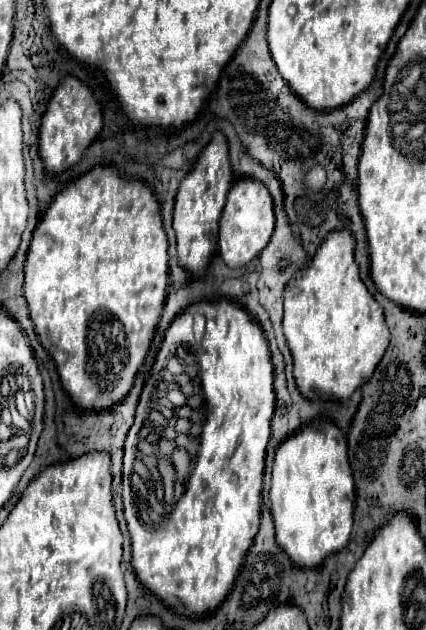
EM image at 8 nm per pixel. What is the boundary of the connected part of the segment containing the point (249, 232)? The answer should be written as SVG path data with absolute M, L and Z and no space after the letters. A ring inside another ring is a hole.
M242 178L242 180L234 182L230 188L230 194L228 194L228 202L224 206L222 218L220 218L218 246L220 246L222 260L230 268L238 268L238 266L248 264L256 256L260 256L260 252L266 248L266 244L272 238L274 222L276 222L274 202L272 202L268 188L264 188L264 184L260 184L258 180L252 180L252 178Z

